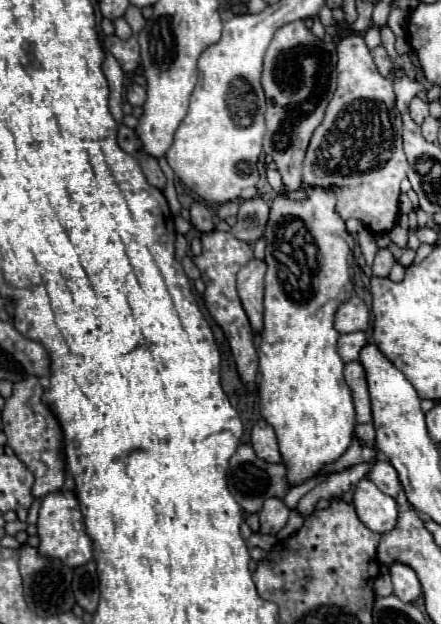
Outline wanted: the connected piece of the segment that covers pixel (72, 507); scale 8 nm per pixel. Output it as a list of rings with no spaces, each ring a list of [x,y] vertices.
[[[56,492],[48,494],[42,500],[40,514],[38,514],[38,554],[48,558],[58,558],[62,564],[70,568],[78,568],[92,558],[92,544],[84,530],[84,518],[80,512],[80,504],[74,492]]]

